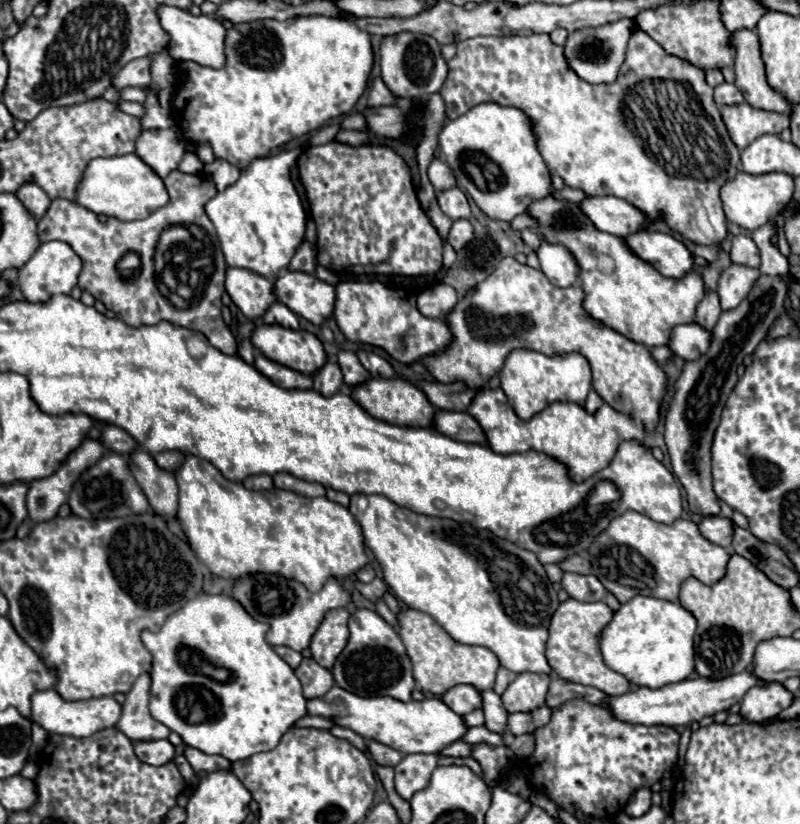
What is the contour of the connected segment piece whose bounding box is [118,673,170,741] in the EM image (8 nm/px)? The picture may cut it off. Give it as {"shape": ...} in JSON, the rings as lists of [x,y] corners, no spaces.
{"shape":[[[142,673],[136,679],[130,693],[126,695],[126,701],[122,705],[122,717],[118,721],[118,729],[130,741],[168,739],[170,735],[170,729],[150,715],[148,703],[150,703],[150,675]]]}

